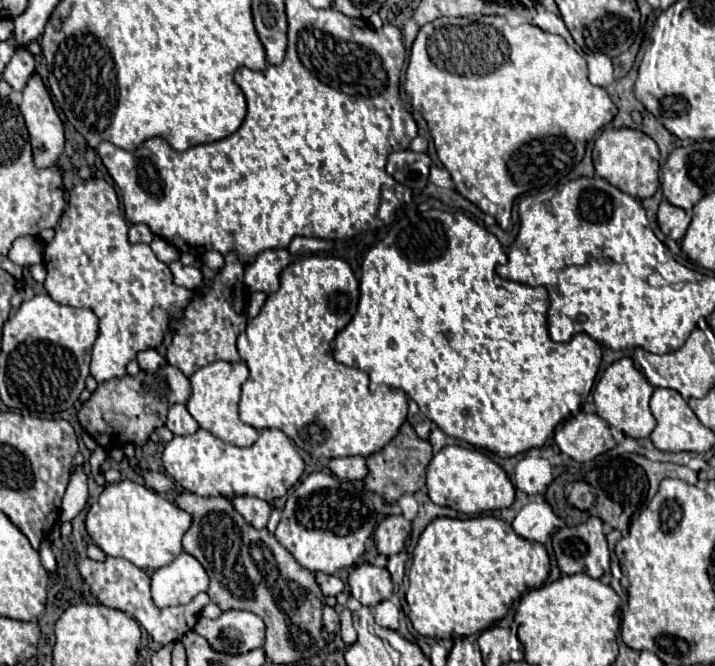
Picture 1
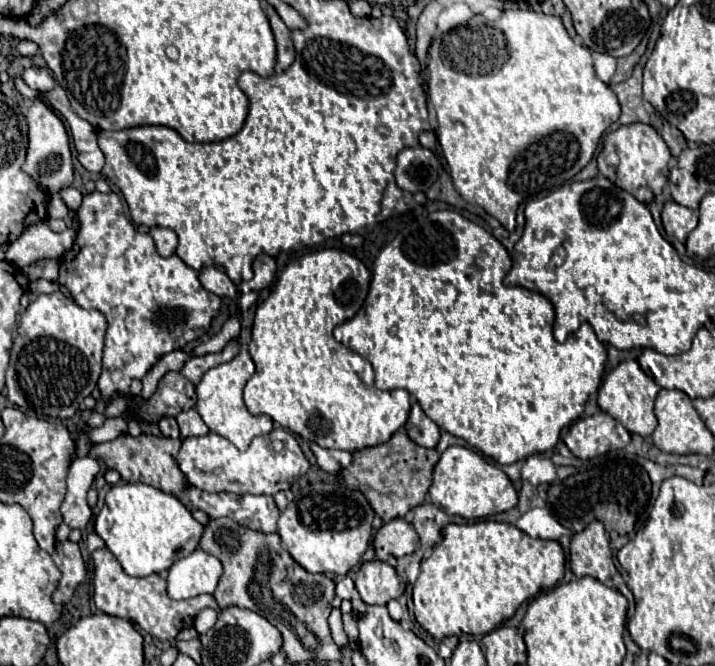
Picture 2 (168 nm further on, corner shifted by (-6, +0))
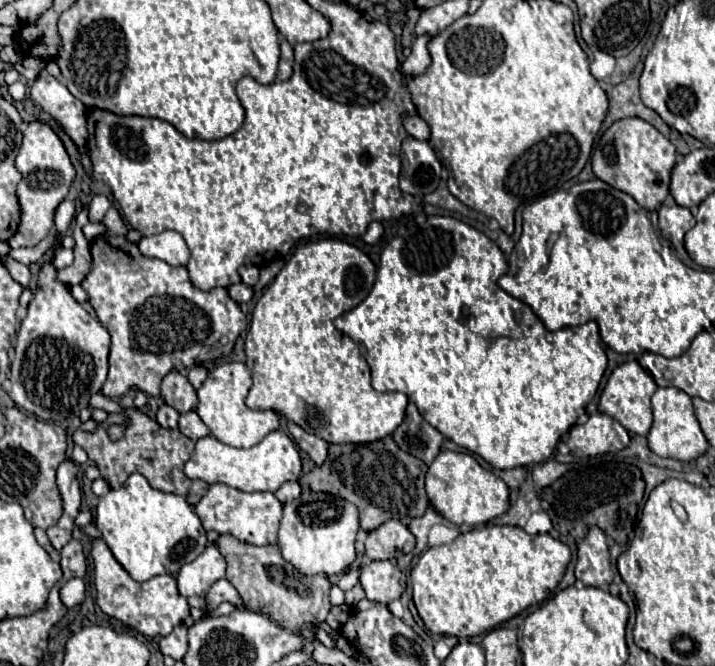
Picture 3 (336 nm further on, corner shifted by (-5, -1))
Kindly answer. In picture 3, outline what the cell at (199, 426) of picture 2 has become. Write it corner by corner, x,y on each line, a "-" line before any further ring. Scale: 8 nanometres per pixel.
193,410
179,416
179,430
181,430
187,438
191,438
193,442
209,434
209,428
201,422
201,418
197,416
197,412
193,412

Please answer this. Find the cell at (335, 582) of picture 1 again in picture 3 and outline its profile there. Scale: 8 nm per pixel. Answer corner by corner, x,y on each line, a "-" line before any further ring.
349,570
349,572
345,572
345,574
341,576
341,580
339,580
337,586
347,592
347,590
351,590
357,582
359,582
359,572
357,572
357,570

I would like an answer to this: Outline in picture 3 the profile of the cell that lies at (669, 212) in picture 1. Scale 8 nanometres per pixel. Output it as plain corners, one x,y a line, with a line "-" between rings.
661,206
659,208
659,228
665,240
683,240
685,232
695,226
695,218
689,208
683,206

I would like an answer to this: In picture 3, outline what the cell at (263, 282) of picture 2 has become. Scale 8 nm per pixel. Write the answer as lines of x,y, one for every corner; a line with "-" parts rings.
245,264
243,268
239,268
239,274
247,286
255,286
259,280
259,268
253,264

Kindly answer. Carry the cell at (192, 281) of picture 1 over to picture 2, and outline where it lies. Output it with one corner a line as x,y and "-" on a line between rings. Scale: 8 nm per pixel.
204,267
200,271
200,281
202,281
204,289
208,289
210,293
214,293
218,297
230,297
230,299
240,297
240,291
238,291
236,283
216,267

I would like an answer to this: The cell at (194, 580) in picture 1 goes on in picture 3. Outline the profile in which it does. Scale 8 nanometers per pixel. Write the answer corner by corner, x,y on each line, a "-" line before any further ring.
209,544
191,564
185,564
177,574
179,594
189,598
195,594
207,594
209,588
225,576
225,558
217,546

